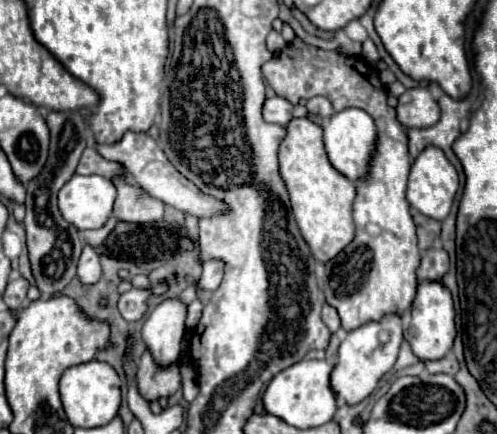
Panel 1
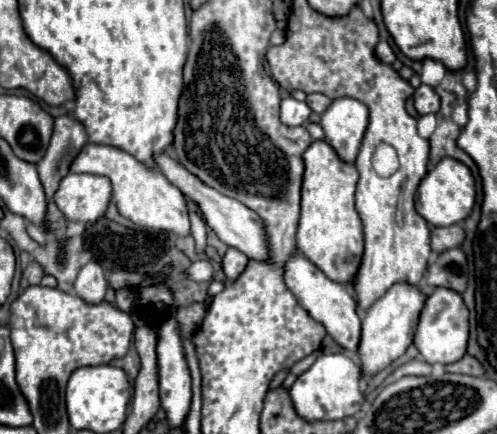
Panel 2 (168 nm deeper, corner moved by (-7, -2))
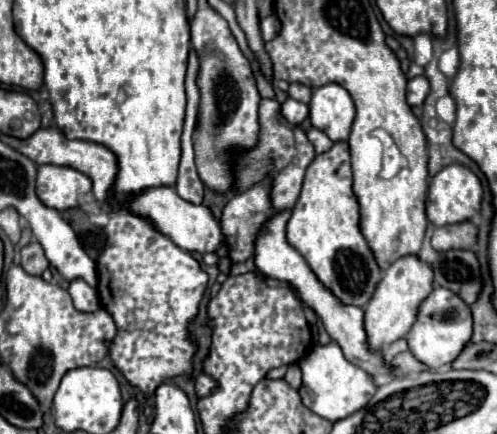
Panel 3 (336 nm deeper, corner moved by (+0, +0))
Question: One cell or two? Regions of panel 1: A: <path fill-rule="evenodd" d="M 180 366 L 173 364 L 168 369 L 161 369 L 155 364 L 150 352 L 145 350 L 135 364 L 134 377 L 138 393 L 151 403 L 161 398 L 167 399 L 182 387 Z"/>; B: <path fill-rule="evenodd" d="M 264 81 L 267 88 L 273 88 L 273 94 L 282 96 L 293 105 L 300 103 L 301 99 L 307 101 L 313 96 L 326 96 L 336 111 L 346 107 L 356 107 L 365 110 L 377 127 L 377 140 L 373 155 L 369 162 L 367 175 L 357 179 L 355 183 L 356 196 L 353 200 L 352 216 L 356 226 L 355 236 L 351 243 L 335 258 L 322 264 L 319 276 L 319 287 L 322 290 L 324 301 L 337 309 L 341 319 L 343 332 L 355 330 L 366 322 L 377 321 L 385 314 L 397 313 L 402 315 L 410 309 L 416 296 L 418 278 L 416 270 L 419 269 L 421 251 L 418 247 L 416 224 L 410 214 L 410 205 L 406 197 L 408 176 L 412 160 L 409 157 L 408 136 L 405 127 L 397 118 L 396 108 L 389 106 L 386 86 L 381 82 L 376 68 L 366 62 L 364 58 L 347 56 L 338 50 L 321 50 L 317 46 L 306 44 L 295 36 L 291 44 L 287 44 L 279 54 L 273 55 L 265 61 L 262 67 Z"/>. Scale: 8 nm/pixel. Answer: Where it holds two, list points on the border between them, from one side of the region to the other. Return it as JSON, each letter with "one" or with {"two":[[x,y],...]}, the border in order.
{"A":"one","B":"one"}

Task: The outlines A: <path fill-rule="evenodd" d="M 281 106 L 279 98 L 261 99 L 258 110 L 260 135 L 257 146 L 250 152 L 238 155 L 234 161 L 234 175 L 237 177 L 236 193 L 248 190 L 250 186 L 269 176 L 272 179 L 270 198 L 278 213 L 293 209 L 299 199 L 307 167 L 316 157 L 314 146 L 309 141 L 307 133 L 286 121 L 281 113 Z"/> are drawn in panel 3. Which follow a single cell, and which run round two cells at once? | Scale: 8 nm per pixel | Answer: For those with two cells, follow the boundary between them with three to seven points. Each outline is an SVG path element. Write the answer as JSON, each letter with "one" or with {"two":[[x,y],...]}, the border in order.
{"A":"one"}

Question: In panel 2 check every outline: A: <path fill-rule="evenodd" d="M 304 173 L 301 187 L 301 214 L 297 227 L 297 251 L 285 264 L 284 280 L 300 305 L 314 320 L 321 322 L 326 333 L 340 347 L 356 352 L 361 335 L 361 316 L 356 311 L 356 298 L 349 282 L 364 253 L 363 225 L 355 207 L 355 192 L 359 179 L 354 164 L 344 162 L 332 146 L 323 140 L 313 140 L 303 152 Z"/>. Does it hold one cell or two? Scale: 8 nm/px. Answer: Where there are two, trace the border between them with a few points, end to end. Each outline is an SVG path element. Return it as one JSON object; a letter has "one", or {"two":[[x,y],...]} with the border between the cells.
{"A":{"two":[[298,253],[300,252],[307,257],[331,279],[348,285]]}}

